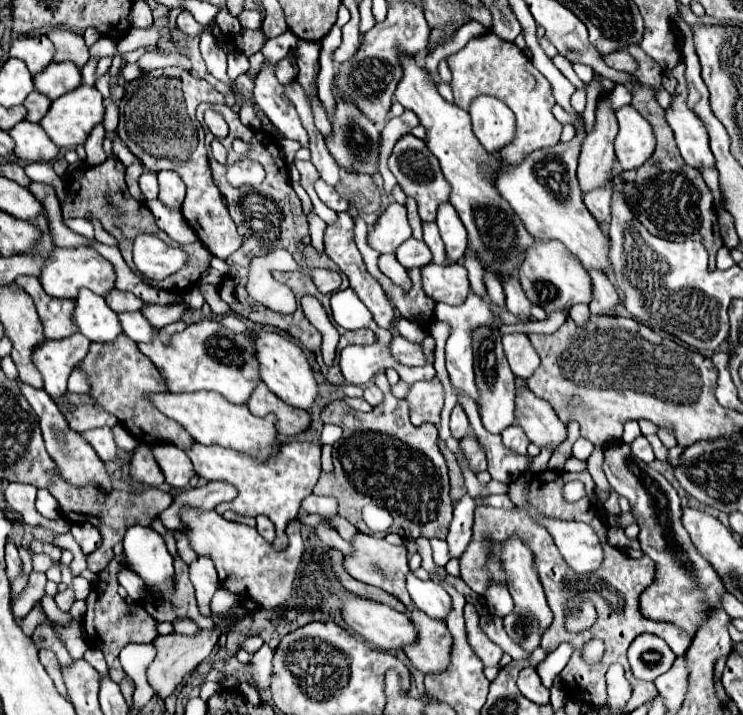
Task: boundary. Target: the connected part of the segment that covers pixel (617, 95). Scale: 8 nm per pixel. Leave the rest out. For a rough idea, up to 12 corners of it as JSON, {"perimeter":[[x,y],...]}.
{"perimeter":[[624,85],[610,94],[616,111],[631,103],[632,94]]}

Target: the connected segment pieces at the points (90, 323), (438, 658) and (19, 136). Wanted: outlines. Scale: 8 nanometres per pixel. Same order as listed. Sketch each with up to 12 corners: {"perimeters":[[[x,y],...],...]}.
{"perimeters":[[[84,289],[74,321],[90,341],[114,341],[122,333],[106,299]],[[416,609],[418,643],[404,653],[424,675],[446,671],[452,635]],[[20,121],[8,131],[16,157],[54,161],[60,147],[36,123]]]}

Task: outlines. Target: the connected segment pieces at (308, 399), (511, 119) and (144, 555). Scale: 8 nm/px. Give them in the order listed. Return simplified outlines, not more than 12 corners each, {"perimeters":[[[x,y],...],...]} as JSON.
{"perimeters":[[[256,331],[262,381],[284,403],[310,409],[318,383],[304,351]],[[496,97],[470,105],[474,135],[488,153],[516,137],[516,117]],[[130,527],[124,555],[148,587],[172,589],[172,555],[152,527]]]}

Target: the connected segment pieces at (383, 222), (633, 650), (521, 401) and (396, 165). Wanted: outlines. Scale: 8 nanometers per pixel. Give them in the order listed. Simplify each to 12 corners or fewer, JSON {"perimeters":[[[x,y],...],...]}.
{"perimeters":[[[392,203],[368,233],[378,253],[412,237],[406,207]],[[644,633],[628,649],[636,679],[654,681],[672,667],[664,639]],[[526,387],[516,395],[516,423],[552,453],[568,429]],[[414,135],[396,143],[388,165],[416,199],[422,221],[434,221],[450,185]]]}

